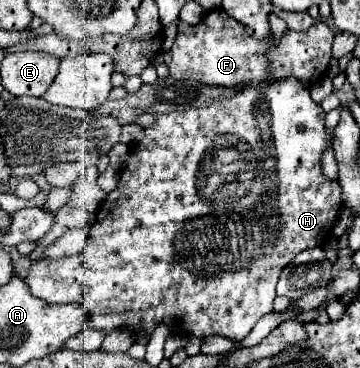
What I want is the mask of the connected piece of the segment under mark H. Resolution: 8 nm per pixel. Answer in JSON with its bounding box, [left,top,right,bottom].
[25,79,341,341]

